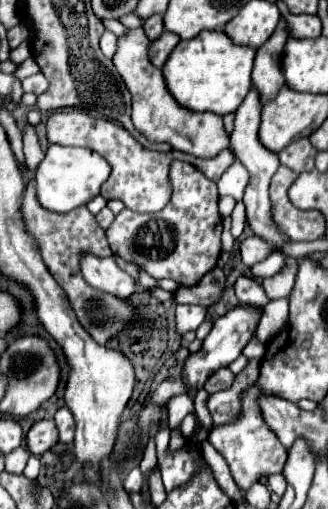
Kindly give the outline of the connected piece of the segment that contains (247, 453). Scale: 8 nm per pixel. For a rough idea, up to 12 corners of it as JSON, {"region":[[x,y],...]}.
{"region":[[256,401],[214,427],[210,443],[236,485],[280,473],[288,455],[264,433]]}

